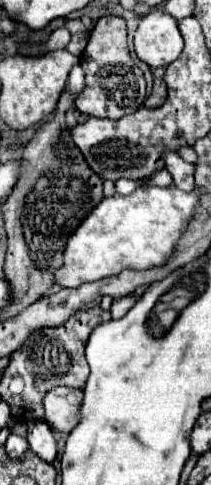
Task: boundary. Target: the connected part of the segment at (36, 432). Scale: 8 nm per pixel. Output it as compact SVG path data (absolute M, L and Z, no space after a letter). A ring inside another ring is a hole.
M38 420L38 422L26 422L26 428L28 428L28 444L30 444L30 450L40 456L42 460L46 462L54 462L56 458L56 452L58 452L58 446L56 446L56 440L52 436L52 430L46 422Z

